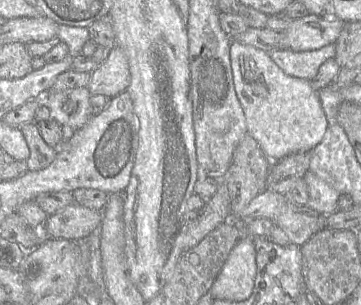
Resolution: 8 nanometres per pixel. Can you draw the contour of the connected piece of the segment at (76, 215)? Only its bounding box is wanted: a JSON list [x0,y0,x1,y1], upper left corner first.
[42,202,103,241]

